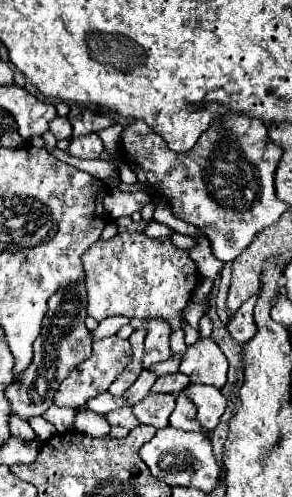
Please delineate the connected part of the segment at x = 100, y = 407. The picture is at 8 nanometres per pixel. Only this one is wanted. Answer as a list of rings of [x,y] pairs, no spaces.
[[[106,391],[105,393],[101,393],[89,399],[86,405],[89,410],[101,415],[106,415],[110,411],[124,407],[126,402],[125,398],[115,397]]]

